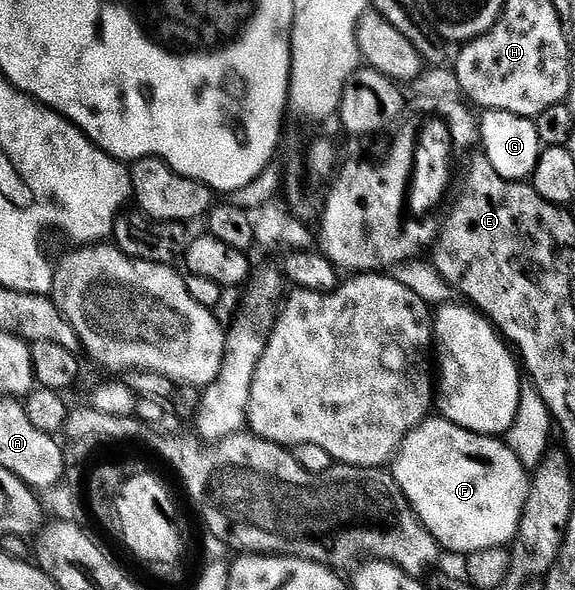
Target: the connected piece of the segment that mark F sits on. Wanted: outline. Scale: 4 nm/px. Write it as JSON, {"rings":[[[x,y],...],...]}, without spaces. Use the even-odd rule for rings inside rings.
{"rings":[[[428,417],[403,438],[393,460],[393,474],[420,523],[429,529],[444,552],[456,551],[460,557],[466,557],[481,549],[507,547],[519,531],[527,500],[529,472],[502,438],[466,431],[442,417]]]}

